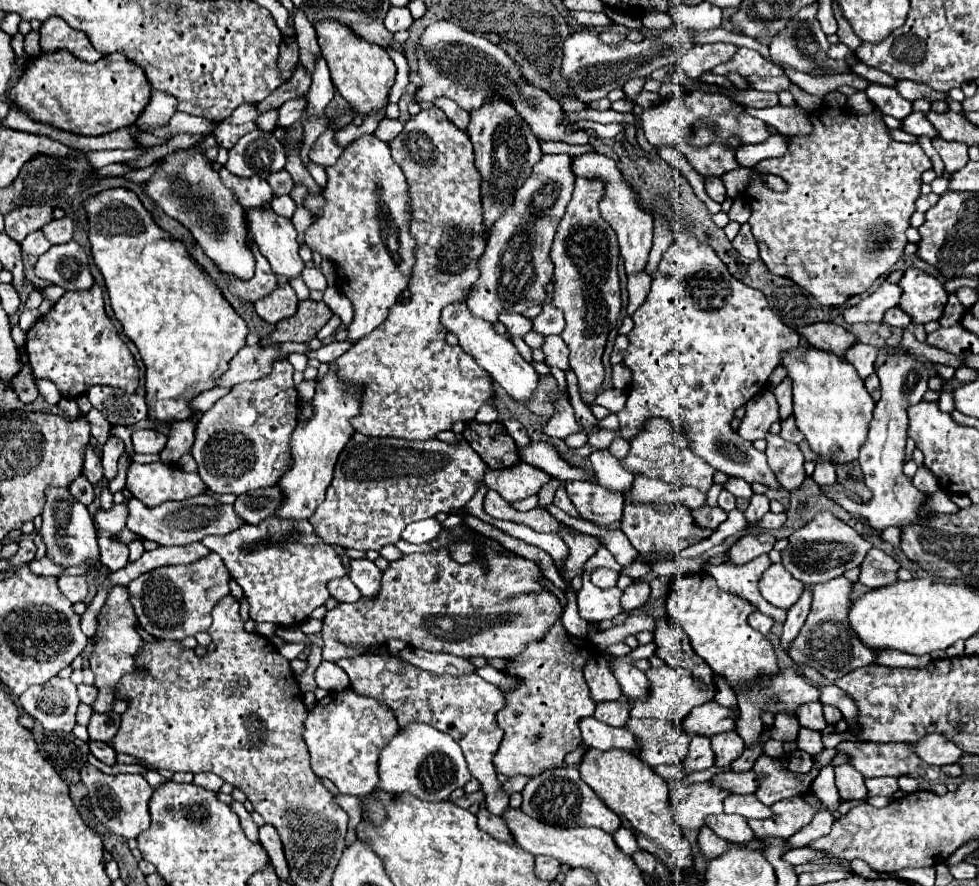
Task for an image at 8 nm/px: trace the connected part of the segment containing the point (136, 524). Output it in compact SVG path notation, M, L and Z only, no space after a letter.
M198 495L190 499L190 505L158 505L146 507L138 499L128 501L130 515L126 519L126 527L142 541L154 541L158 545L184 545L202 541L206 535L226 535L244 523L234 511L232 505L224 505L214 497Z

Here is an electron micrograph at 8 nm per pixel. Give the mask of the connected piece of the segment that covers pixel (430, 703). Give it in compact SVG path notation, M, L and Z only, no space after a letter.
M386 655L338 659L336 665L348 673L350 687L358 691L358 695L370 695L382 703L388 703L400 727L420 721L454 737L462 747L472 777L480 781L486 809L494 815L504 813L504 809L508 807L508 793L502 791L502 783L496 779L496 769L492 765L492 757L496 755L504 735L504 731L496 723L496 711L504 705L504 697L496 685L484 681L476 673L464 677L426 673L410 663Z

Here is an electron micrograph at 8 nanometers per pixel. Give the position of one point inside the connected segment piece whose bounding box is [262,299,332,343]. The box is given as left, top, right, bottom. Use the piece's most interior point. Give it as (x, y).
(311, 316)

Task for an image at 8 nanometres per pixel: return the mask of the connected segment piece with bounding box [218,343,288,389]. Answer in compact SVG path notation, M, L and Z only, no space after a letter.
M246 345L242 347L230 361L228 371L220 379L220 387L234 387L242 381L256 381L264 379L272 371L272 365L280 359L286 359L288 353L284 353L278 345Z

